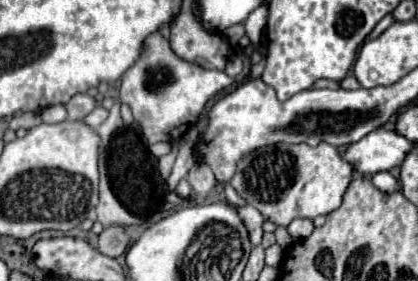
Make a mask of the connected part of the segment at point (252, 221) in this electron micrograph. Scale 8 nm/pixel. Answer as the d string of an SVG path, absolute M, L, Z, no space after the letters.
M237 206L237 210L241 212L241 218L245 220L245 224L249 228L251 244L259 246L261 238L263 238L263 222L265 222L263 216L261 216L261 212L257 212L253 206Z

